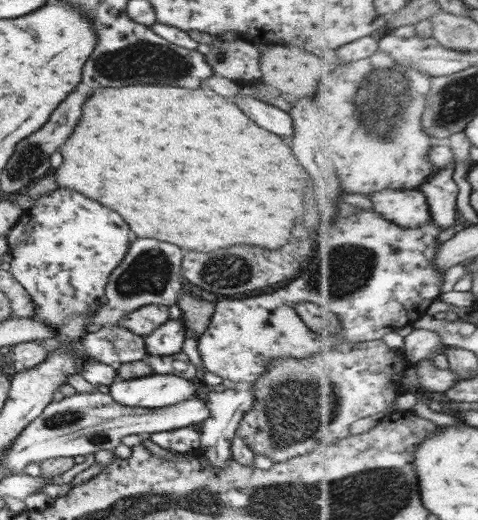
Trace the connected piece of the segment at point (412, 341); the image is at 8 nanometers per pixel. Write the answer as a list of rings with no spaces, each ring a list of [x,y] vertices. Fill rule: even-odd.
[[[410,328],[405,331],[403,352],[410,366],[415,366],[443,346],[442,337],[430,329]]]

